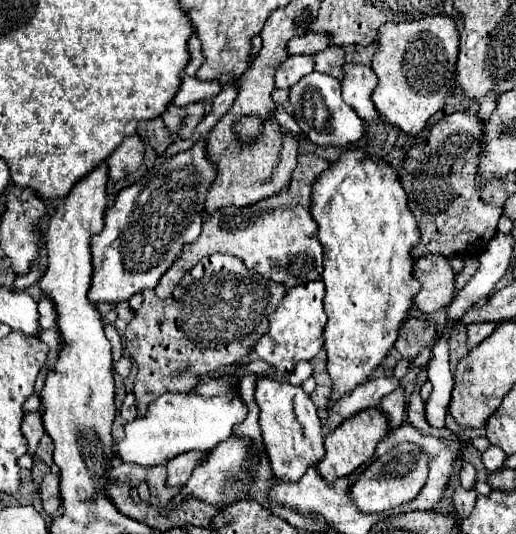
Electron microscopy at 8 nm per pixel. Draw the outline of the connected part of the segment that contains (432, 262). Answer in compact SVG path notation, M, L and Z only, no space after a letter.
M422 256L414 260L414 278L422 290L414 296L414 308L434 314L454 300L454 272L444 256Z

